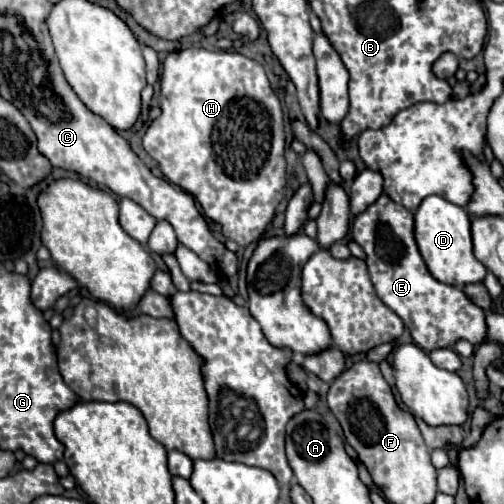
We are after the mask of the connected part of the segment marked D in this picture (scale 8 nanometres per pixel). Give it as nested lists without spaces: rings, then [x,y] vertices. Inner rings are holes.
[[[427,196],[417,212],[415,212],[415,242],[419,252],[431,272],[443,284],[451,284],[463,288],[465,284],[481,282],[487,274],[487,268],[473,256],[473,242],[471,242],[471,220],[469,214],[449,200],[441,196]]]

